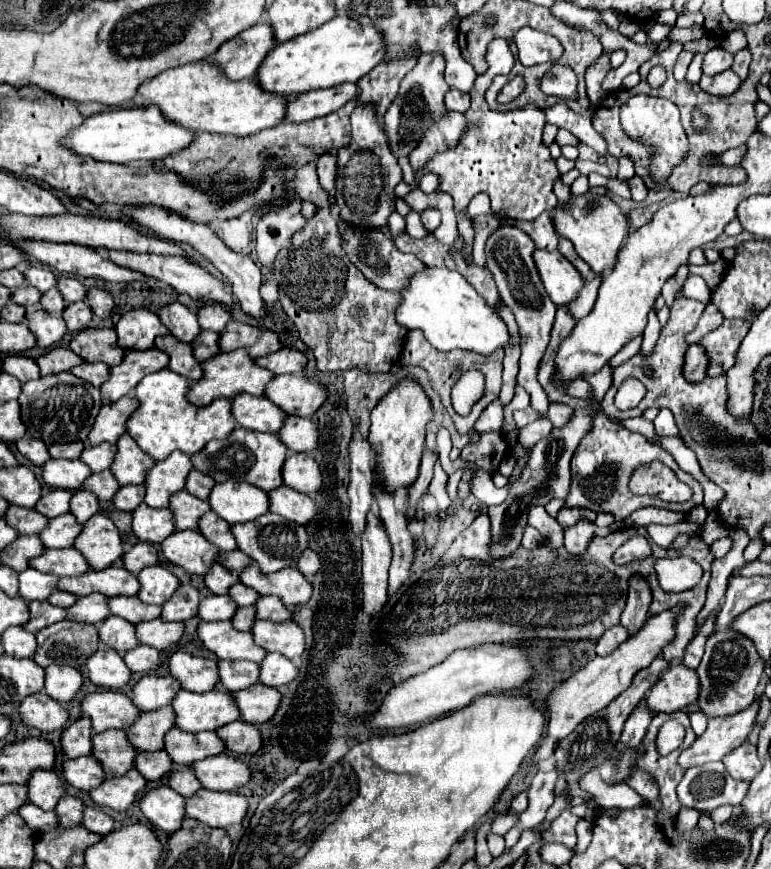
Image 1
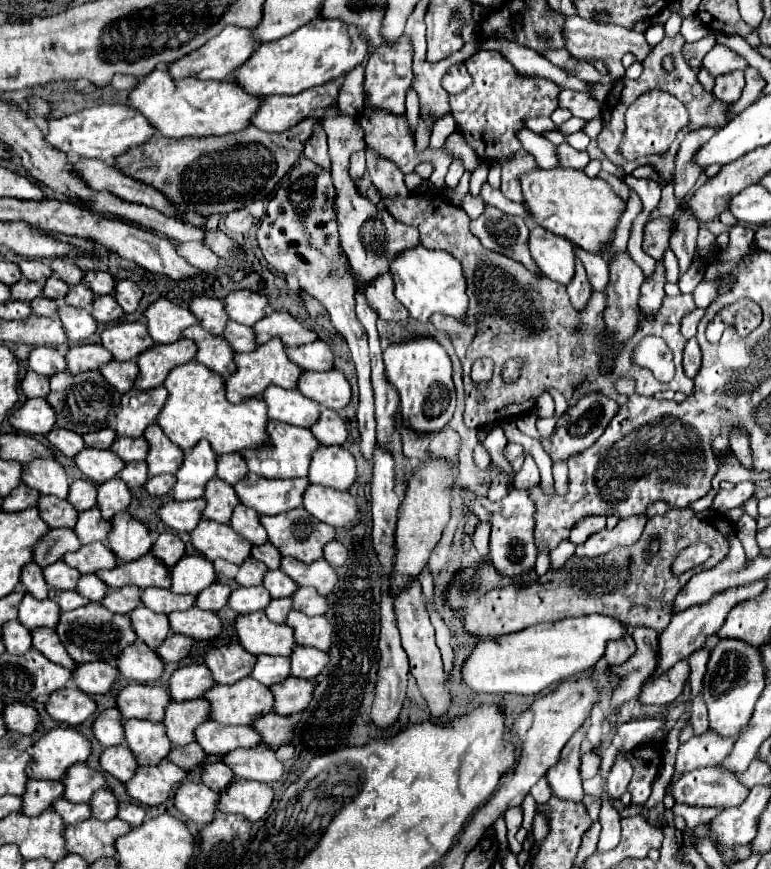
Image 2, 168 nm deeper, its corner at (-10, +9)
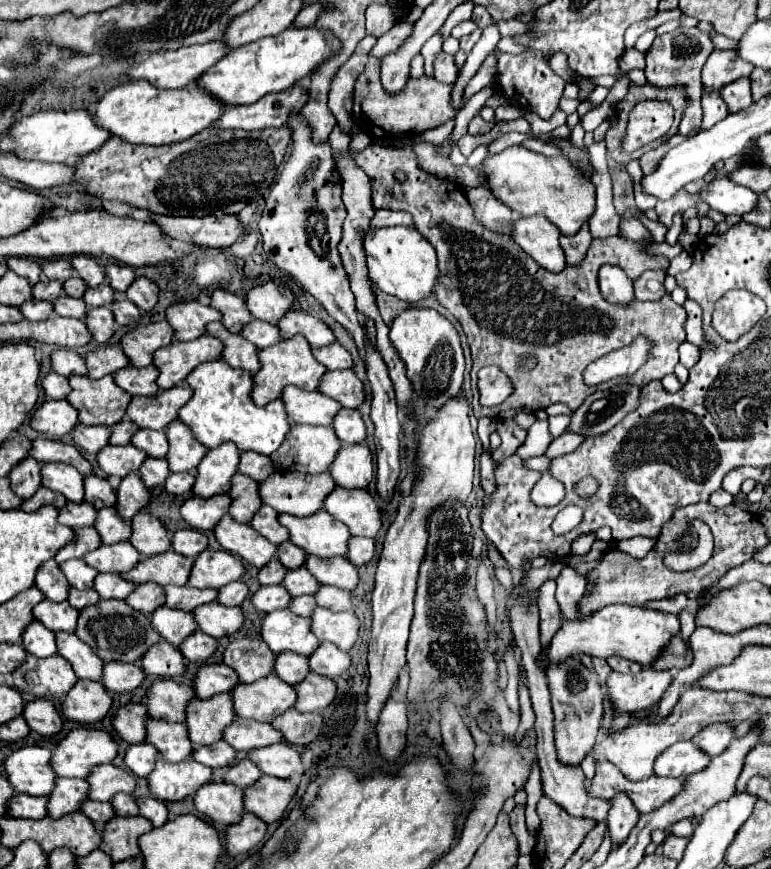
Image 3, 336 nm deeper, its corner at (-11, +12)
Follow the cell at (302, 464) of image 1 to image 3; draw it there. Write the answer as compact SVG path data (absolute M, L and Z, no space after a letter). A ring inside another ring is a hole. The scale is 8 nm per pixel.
M343 445L329 467L329 475L339 487L367 487L373 477L373 457L367 445Z

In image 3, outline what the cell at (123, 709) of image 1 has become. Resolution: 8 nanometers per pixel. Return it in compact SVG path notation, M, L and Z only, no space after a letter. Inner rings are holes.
M169 679L153 681L145 695L147 715L161 721L185 721L185 705L191 697L189 685L177 685Z

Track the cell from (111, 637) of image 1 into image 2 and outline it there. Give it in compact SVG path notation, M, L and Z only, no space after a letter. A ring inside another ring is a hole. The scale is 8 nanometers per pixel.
M140 606L134 612L130 612L130 618L132 618L132 628L136 630L138 638L154 650L162 646L162 642L172 634L168 614L156 614L148 610L146 606Z

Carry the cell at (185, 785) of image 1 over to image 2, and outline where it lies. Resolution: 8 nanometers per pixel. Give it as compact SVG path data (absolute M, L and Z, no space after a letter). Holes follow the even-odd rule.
M224 762L204 764L202 782L204 782L208 788L220 792L220 790L224 790L232 780L234 780L234 772L232 772Z

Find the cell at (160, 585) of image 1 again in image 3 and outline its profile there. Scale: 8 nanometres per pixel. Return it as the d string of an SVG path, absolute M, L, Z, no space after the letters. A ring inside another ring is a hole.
M205 549L191 567L189 587L207 589L223 587L231 581L237 581L245 573L245 563L227 551Z

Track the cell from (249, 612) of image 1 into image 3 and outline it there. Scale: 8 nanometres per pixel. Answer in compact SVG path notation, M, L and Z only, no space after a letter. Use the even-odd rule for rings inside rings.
M299 595L299 597L293 597L289 609L291 609L291 613L295 613L295 615L299 615L299 617L309 617L311 611L315 609L313 595Z

